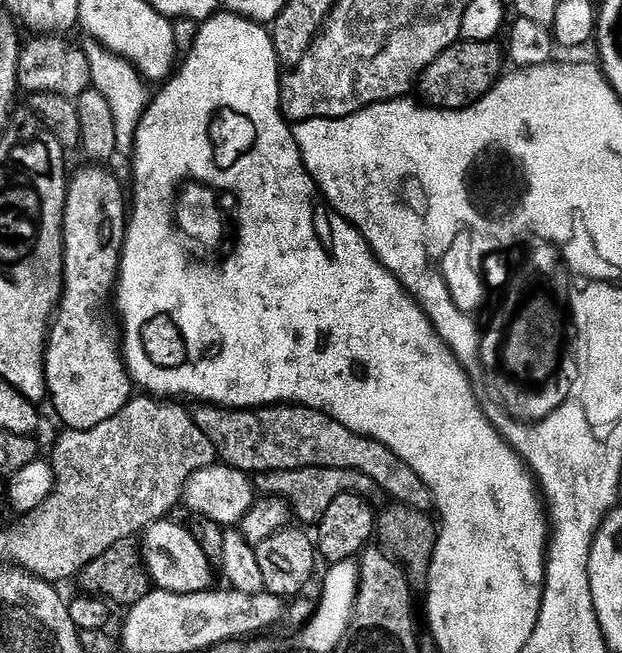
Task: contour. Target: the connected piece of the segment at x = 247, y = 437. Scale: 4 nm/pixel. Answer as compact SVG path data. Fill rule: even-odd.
M212 406L207 410L204 420L199 421L201 430L226 448L227 461L241 472L267 474L299 468L348 468L360 473L361 477L377 480L397 501L408 496L412 488L420 488L421 473L386 445L369 436L359 436L325 412L299 406L284 406L277 410L221 410Z

